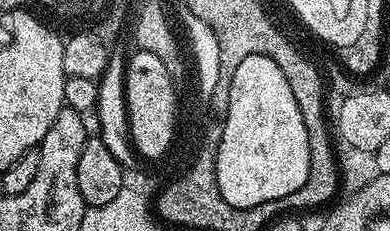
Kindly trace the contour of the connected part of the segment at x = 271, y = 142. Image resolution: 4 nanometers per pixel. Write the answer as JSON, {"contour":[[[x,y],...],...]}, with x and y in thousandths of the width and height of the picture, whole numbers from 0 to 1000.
{"contour":[[[638,242],[605,286],[551,736],[574,874],[608,900],[667,892],[667,874],[728,857],[779,805],[795,749],[790,563],[779,563],[779,511],[769,511],[738,338],[697,251]]]}

